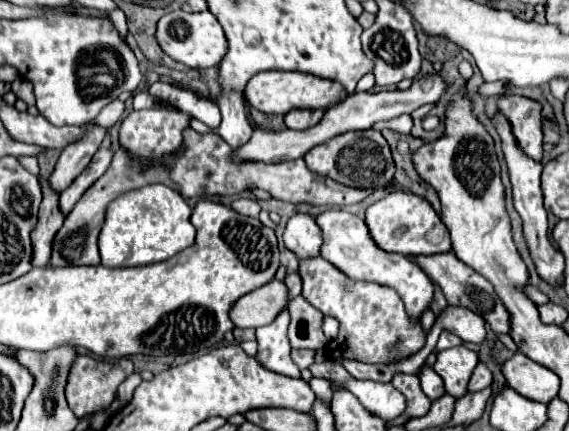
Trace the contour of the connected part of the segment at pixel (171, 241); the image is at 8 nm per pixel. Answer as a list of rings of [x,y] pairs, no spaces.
[[[149,185],[121,195],[109,205],[105,225],[99,235],[99,253],[105,267],[137,267],[165,261],[195,241],[195,227],[189,221],[191,207],[171,187]]]

